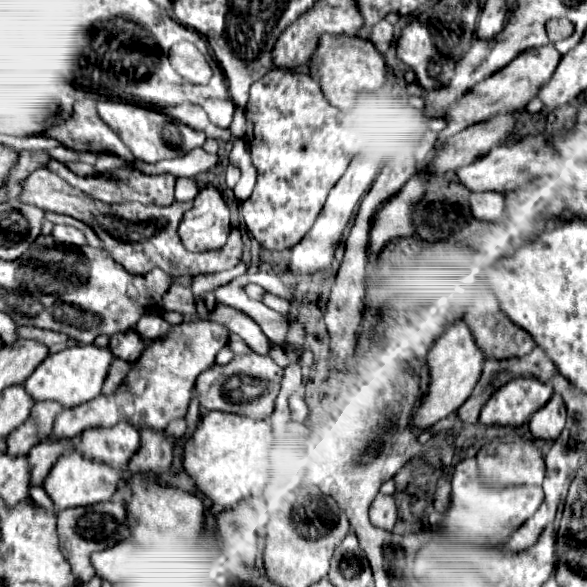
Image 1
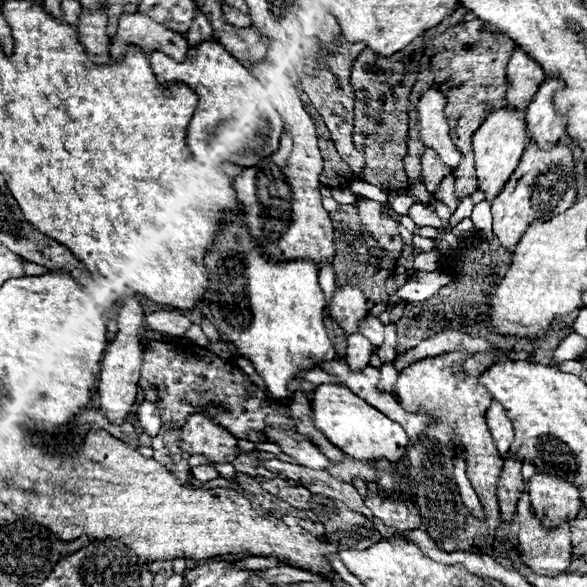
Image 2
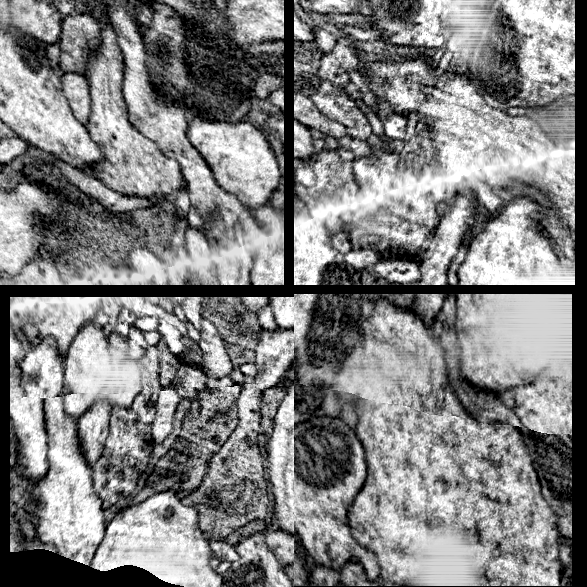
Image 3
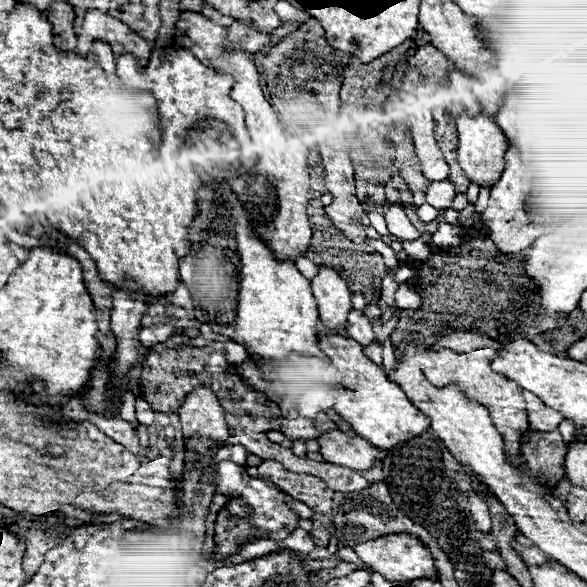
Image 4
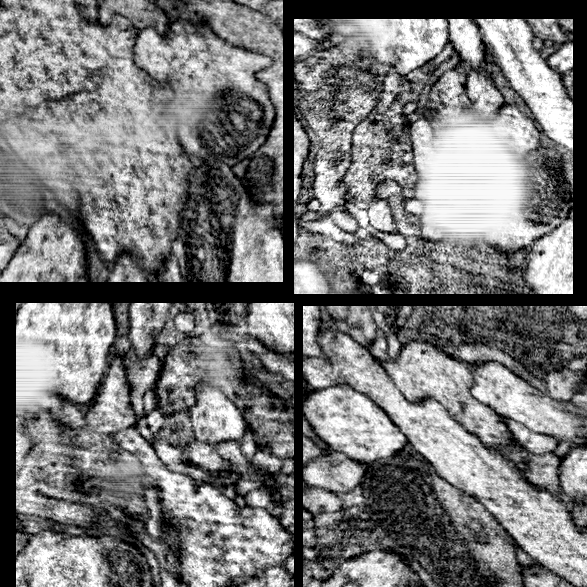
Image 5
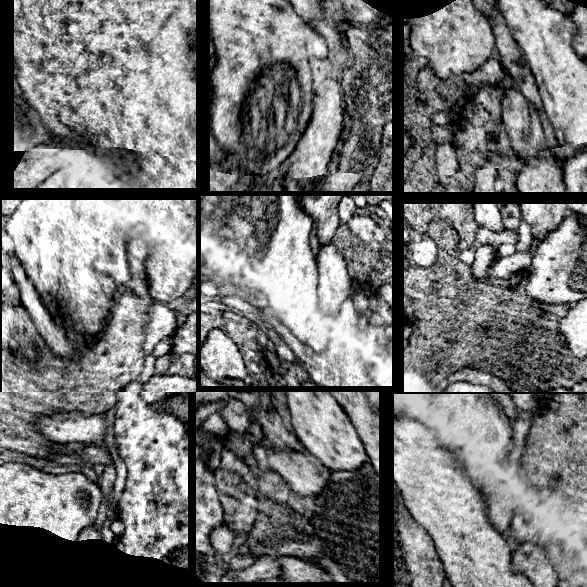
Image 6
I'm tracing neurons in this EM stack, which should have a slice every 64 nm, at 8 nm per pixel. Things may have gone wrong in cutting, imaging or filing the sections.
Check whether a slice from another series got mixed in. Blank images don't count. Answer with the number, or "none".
1

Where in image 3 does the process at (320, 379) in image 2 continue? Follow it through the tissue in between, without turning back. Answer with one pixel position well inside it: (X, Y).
(266, 215)

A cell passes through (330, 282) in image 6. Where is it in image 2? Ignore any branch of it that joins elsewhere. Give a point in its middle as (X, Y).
(348, 304)

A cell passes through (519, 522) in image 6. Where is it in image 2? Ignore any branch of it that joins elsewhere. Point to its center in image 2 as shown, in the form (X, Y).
(556, 502)

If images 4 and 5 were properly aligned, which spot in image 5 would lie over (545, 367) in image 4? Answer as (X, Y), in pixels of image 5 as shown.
(531, 400)

